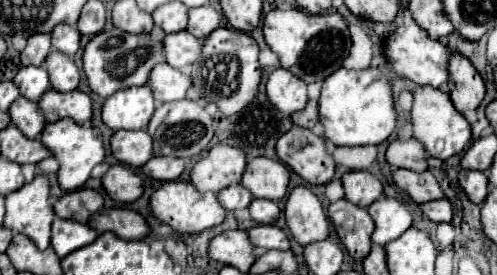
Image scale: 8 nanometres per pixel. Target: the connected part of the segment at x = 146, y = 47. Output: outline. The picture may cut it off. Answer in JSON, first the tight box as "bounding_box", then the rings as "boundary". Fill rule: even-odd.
{"bounding_box":[82,28,164,98],"boundary":[[[112,28],[108,32],[96,34],[86,44],[82,62],[84,62],[84,74],[90,90],[100,98],[108,98],[120,88],[144,86],[148,82],[152,68],[164,62],[164,48],[162,42],[152,40],[150,34],[128,34],[124,30]]]}

